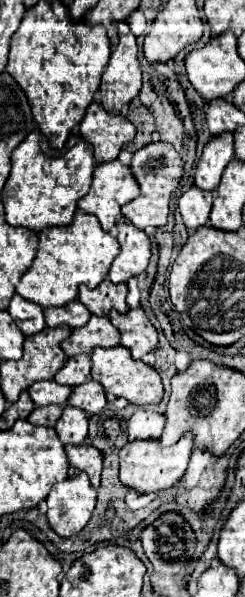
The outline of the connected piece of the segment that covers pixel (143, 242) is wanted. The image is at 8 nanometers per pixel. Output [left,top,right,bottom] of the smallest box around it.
[108,221,150,283]

